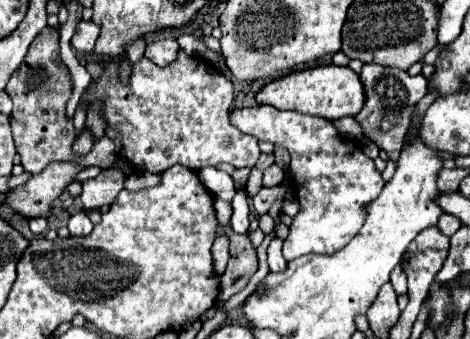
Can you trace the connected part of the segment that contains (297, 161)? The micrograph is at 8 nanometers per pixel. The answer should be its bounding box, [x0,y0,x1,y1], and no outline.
[230,105,384,261]

